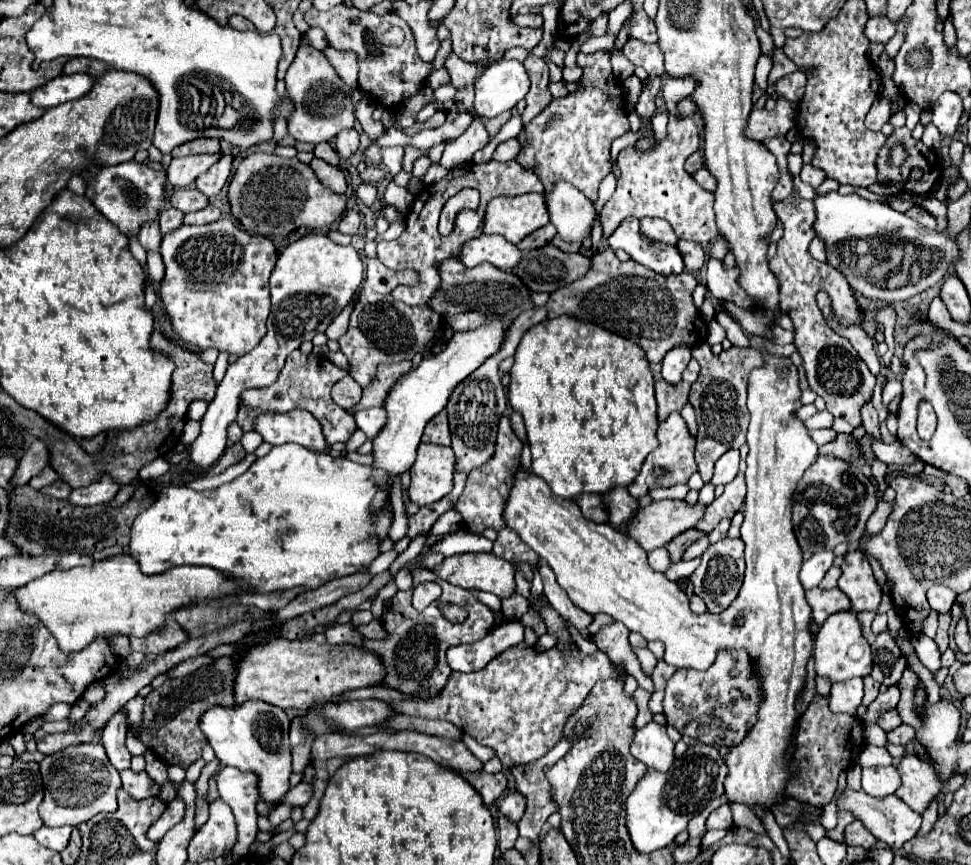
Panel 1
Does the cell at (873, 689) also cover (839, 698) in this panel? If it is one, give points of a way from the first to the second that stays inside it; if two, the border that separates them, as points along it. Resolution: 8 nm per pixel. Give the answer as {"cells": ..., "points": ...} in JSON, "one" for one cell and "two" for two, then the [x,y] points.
{"cells":"two","points":[[862,677],[862,681],[864,684],[864,696],[862,704]]}

